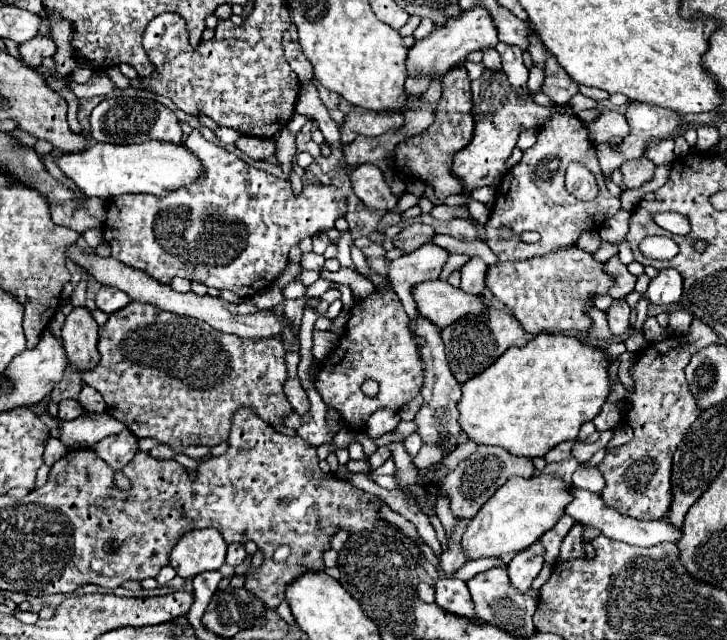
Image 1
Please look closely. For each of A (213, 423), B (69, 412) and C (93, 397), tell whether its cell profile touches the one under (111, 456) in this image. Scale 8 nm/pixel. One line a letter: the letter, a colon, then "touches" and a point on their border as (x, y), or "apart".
A: touches (132, 432)
B: apart
C: apart

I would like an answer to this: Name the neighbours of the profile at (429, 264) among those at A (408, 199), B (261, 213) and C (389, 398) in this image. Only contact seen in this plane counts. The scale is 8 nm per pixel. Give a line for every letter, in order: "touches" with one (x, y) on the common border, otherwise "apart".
A: apart
B: apart
C: touches (400, 301)

